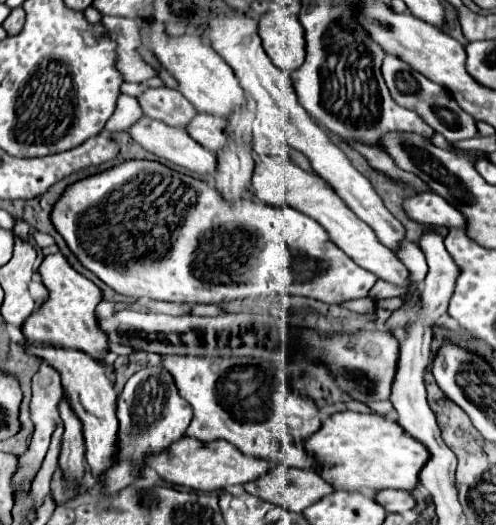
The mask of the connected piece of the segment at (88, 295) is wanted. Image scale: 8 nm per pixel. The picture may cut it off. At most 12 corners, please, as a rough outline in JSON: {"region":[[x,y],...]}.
{"region":[[61,253],[37,273],[47,299],[25,319],[25,339],[59,341],[105,357],[95,329],[99,287]]}

